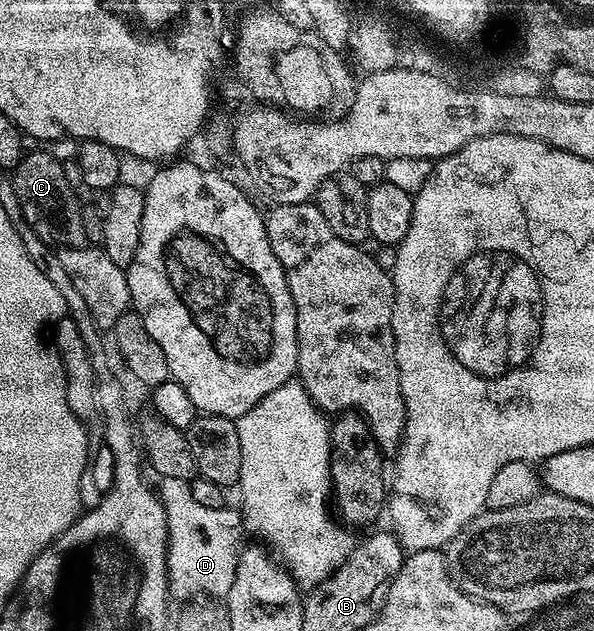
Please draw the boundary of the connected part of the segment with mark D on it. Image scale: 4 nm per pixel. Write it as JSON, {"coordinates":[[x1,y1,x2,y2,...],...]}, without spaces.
{"coordinates":[[163,477,160,478,159,484,161,486,156,486,155,492,161,498,169,524,169,557,170,566,173,568,173,589,177,590,177,594,190,594,194,599,202,595,206,598,224,599,231,591,231,583,235,583,237,562,243,548,242,514,228,507,220,509,203,507,203,503,195,499,192,484,184,477]]}

